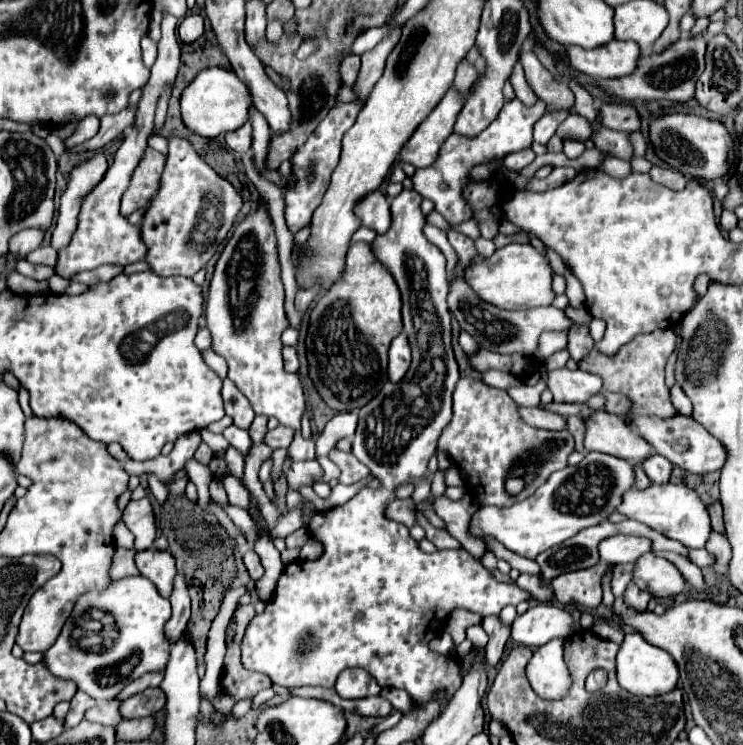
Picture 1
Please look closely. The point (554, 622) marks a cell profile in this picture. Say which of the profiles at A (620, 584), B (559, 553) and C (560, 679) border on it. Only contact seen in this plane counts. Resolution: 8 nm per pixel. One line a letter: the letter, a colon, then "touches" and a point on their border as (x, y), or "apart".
A: apart
B: apart
C: touches (548, 641)

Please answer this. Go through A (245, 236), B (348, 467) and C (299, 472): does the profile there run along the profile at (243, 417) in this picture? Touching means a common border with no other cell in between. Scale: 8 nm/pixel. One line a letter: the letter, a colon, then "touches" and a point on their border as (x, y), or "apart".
A: touches (242, 394)
B: apart
C: apart

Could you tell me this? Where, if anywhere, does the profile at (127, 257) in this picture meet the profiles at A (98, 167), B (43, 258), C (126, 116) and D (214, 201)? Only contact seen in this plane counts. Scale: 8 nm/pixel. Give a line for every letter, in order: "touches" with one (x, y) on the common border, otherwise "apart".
A: touches (80, 209)
B: touches (56, 261)
C: touches (132, 123)
D: touches (142, 242)

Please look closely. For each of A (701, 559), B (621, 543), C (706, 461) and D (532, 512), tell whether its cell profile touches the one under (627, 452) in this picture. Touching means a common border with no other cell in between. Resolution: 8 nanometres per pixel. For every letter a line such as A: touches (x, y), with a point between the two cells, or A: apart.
A: apart
B: apart
C: touches (643, 438)
D: touches (612, 455)

